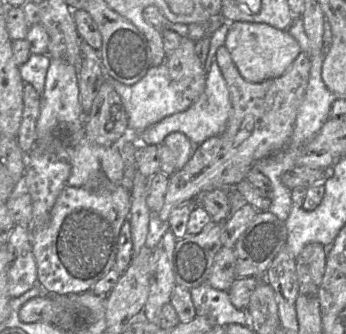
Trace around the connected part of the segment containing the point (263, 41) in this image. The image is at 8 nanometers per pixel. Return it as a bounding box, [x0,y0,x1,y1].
[225,22,302,83]

